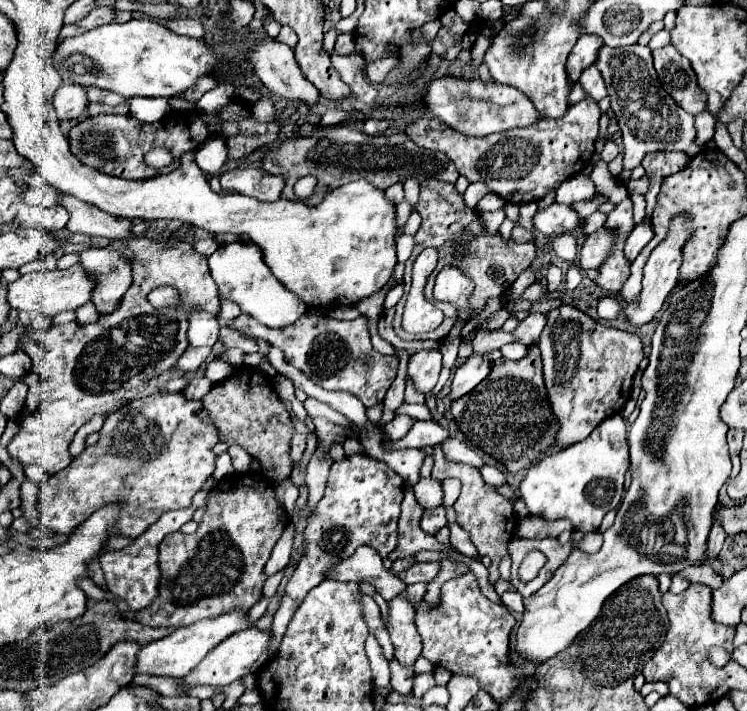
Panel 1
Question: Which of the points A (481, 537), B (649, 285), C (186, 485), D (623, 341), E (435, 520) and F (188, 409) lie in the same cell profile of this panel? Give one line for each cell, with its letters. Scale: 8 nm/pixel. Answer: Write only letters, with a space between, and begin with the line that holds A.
A
B
C F
D
E

